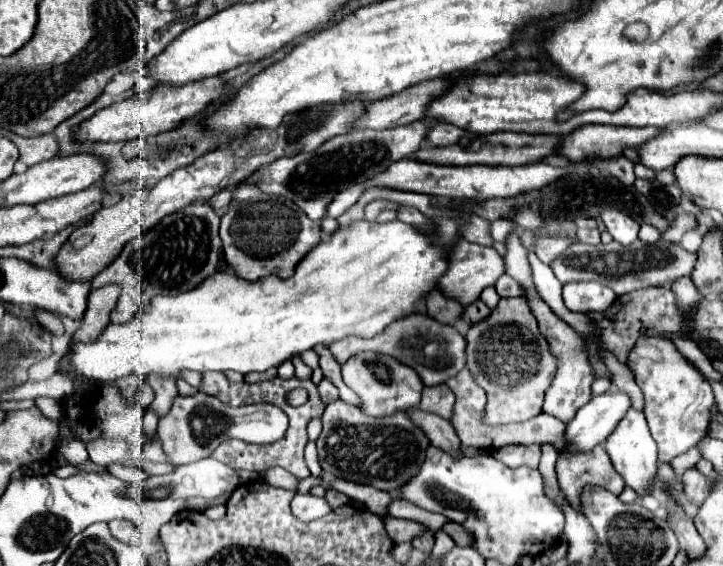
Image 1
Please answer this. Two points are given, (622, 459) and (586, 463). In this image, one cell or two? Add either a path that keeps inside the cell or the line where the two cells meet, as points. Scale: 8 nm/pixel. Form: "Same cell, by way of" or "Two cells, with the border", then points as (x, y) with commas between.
Two cells, with the border (604, 445), (608, 457), (611, 457), (612, 465), (623, 477), (626, 487)

